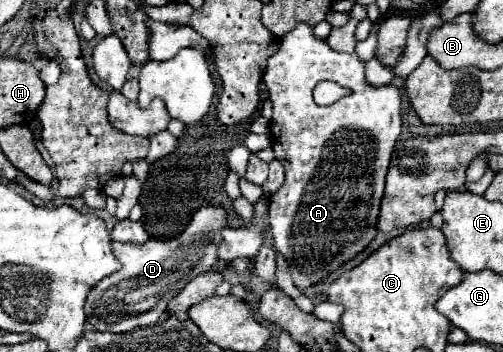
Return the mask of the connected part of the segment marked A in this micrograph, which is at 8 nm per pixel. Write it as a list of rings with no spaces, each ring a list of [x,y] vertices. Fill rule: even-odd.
[[[299,23],[279,43],[279,51],[269,59],[263,77],[273,103],[271,147],[275,149],[275,159],[285,169],[285,183],[269,199],[269,227],[277,251],[287,259],[293,285],[305,291],[357,257],[377,235],[385,175],[401,133],[401,91],[391,85],[367,85],[365,63],[355,53],[337,53],[325,41],[315,39],[307,23]],[[321,81],[333,81],[349,89],[349,93],[333,105],[321,107],[313,101],[313,89]]]

